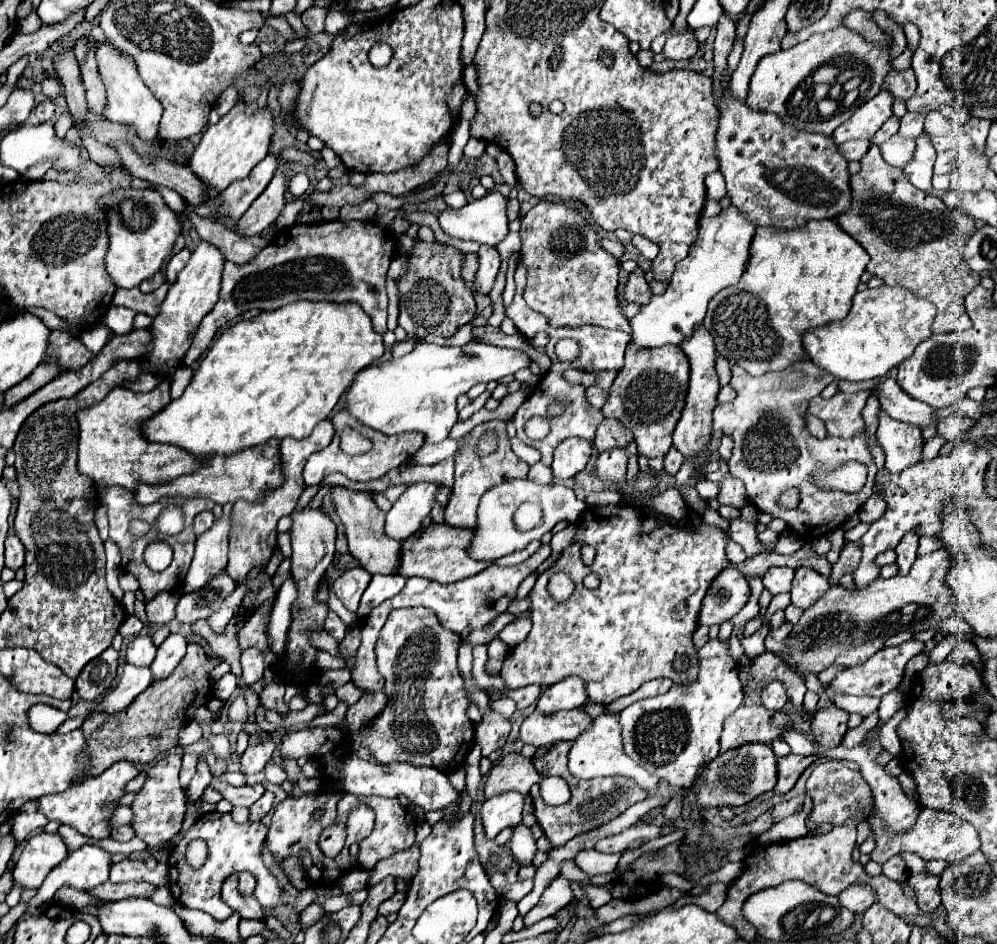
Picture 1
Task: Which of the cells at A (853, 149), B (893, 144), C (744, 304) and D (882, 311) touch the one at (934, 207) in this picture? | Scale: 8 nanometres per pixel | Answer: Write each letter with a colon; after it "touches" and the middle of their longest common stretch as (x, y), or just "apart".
A: touches (865, 153)
B: touches (885, 159)
C: touches (855, 240)
D: touches (918, 296)

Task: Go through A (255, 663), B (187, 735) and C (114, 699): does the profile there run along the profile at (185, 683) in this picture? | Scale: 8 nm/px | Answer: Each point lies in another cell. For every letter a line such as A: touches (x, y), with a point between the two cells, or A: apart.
A: apart
B: touches (181, 729)
C: touches (129, 703)

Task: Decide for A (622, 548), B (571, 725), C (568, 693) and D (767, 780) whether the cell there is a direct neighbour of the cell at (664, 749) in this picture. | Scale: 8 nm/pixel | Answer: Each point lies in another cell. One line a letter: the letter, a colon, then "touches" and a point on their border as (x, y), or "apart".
A: touches (692, 682)
B: apart
C: apart
D: touches (710, 760)

